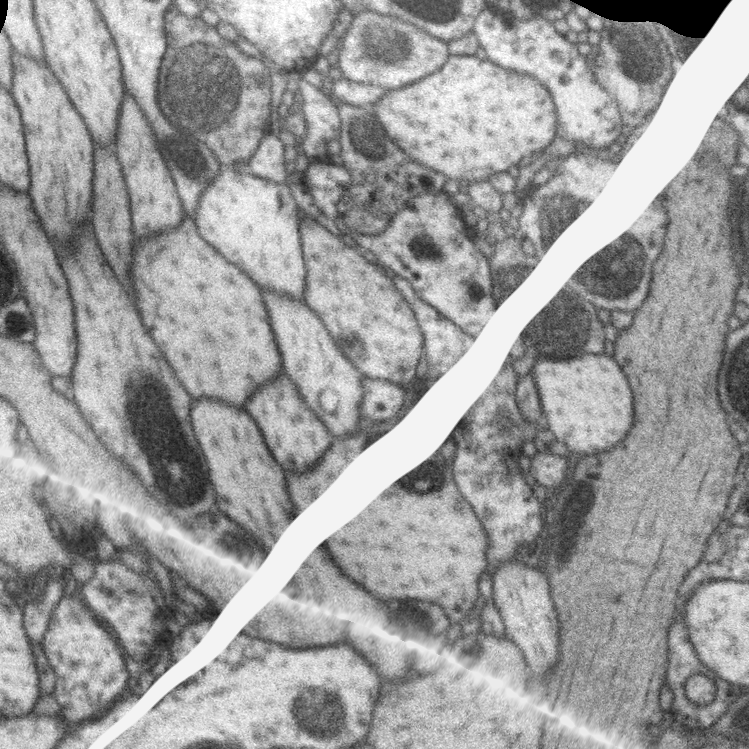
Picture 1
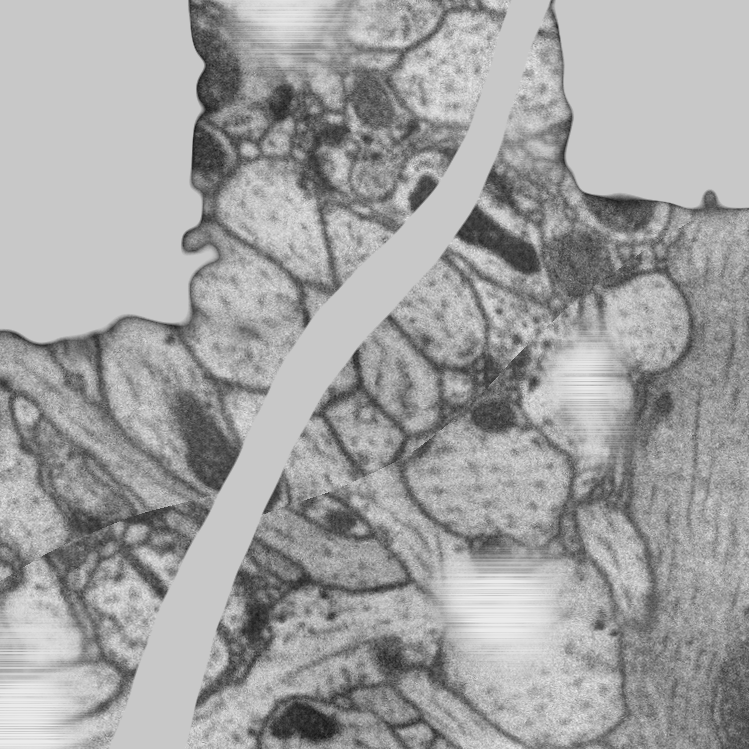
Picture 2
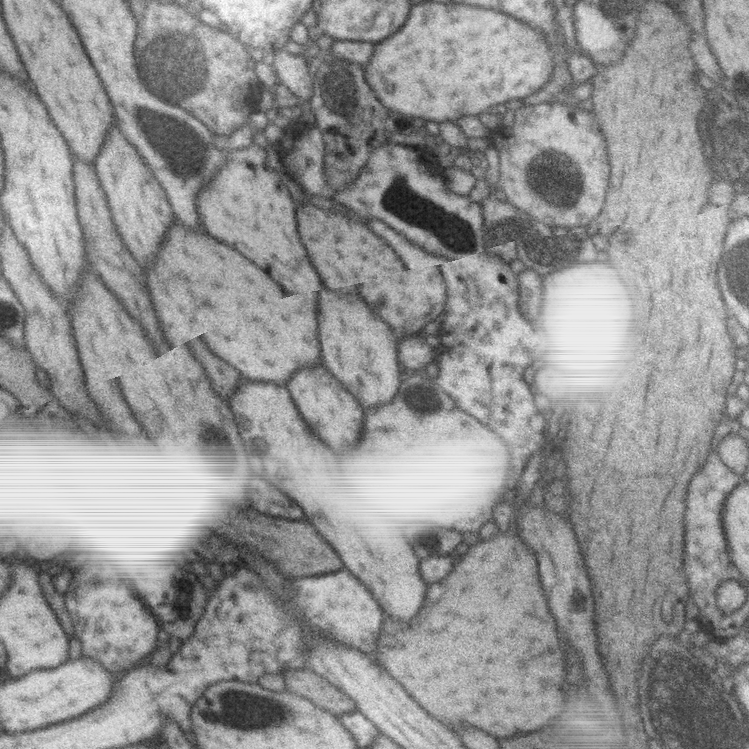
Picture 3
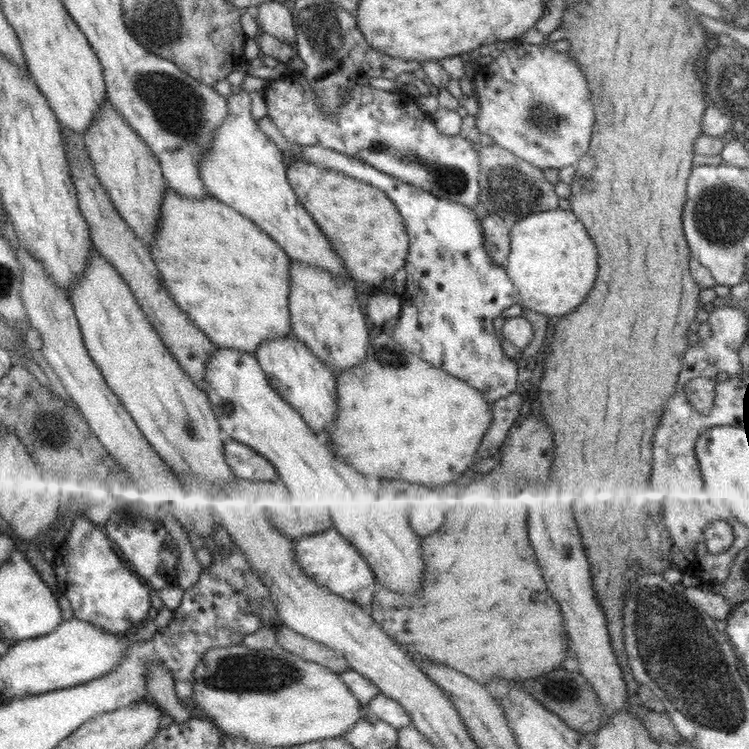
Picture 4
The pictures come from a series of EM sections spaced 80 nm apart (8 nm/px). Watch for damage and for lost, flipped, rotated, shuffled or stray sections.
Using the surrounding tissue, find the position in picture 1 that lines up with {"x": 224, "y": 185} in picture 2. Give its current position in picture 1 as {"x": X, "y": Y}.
{"x": 214, "y": 201}

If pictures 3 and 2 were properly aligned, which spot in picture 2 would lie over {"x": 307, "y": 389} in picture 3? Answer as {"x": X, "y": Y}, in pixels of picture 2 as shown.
{"x": 351, "y": 426}

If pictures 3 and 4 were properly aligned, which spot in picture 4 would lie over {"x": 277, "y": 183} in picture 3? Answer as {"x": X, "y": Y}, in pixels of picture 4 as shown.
{"x": 263, "y": 132}

